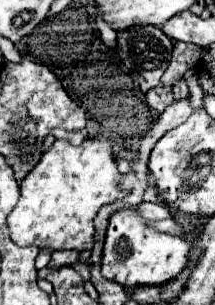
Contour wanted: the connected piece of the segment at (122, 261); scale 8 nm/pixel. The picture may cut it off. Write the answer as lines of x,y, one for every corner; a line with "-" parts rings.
117,209
109,217
105,249
103,249
103,275
111,281
121,283
123,287
137,285
155,285
165,283
167,279
175,279
179,271
189,261
189,243
181,237
161,233
149,227
149,221
141,217
139,209

